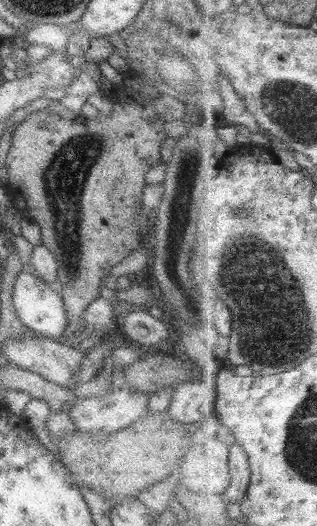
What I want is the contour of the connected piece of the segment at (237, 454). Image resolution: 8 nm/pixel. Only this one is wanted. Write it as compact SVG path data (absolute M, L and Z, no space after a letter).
M236 445L232 447L232 475L234 475L234 483L232 483L232 489L228 489L228 497L230 501L228 503L234 503L231 505L235 508L240 508L238 503L246 500L246 493L248 493L248 487L252 481L252 469L250 469L250 461L248 461L248 453L244 451L244 447Z

